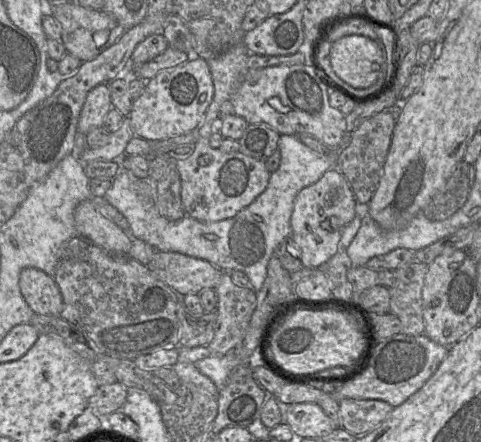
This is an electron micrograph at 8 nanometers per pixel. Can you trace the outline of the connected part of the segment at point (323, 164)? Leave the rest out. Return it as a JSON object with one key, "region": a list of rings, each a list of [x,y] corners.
{"region":[[[280,135],[278,142],[281,161],[279,167],[271,173],[266,189],[247,207],[234,217],[214,222],[202,222],[185,215],[182,219],[171,221],[163,217],[157,209],[156,183],[151,179],[139,179],[126,170],[120,170],[112,179],[111,186],[103,198],[116,208],[128,221],[129,234],[156,249],[156,251],[178,252],[210,262],[222,271],[239,270],[249,278],[249,286],[259,291],[265,281],[267,266],[282,242],[291,235],[291,215],[294,201],[300,190],[317,182],[323,174],[334,167],[333,161],[323,158],[304,145],[296,135]]]}

